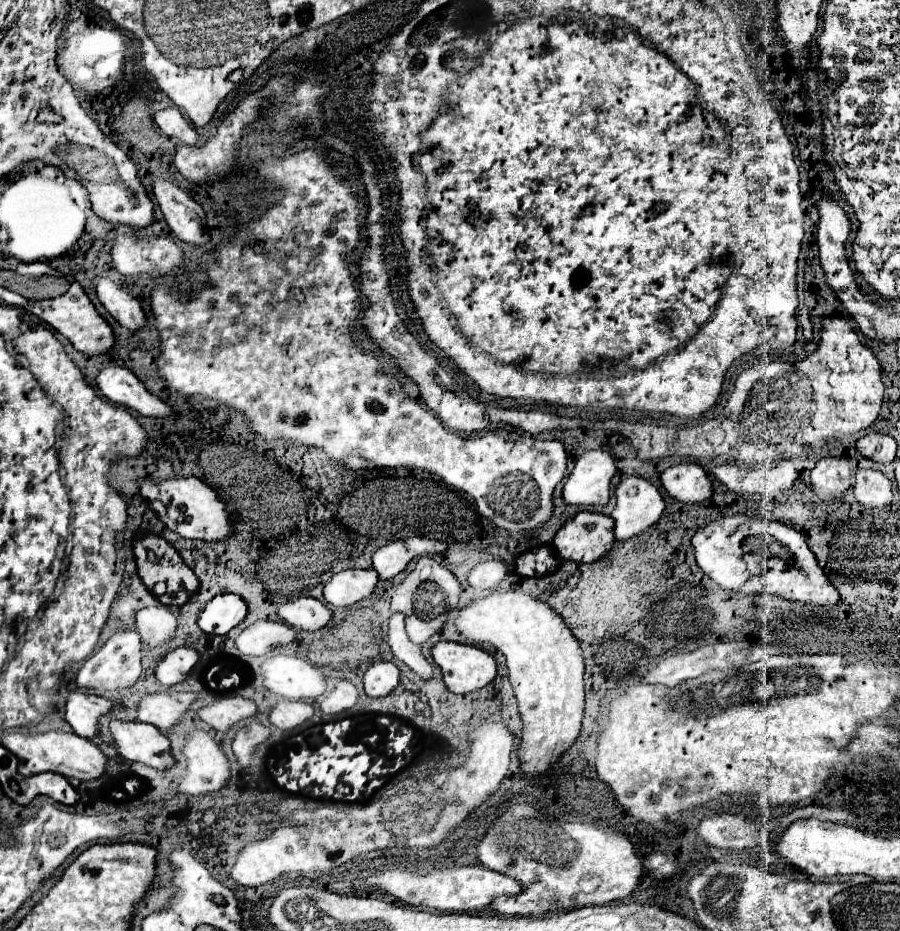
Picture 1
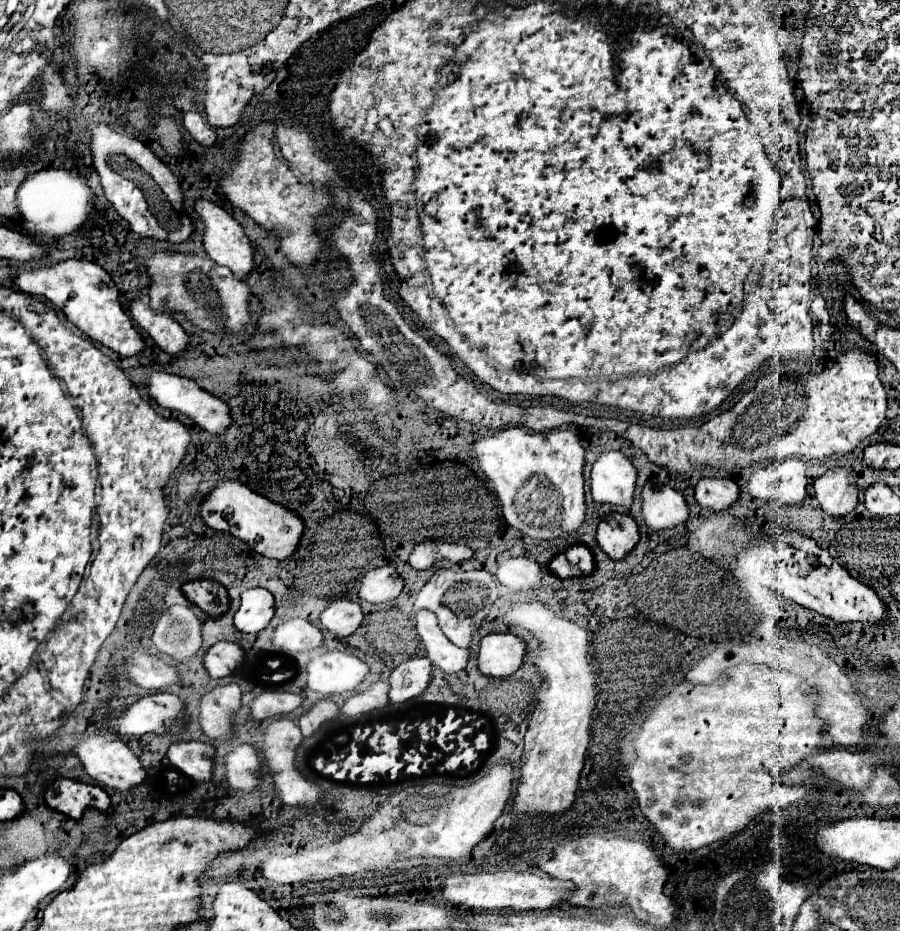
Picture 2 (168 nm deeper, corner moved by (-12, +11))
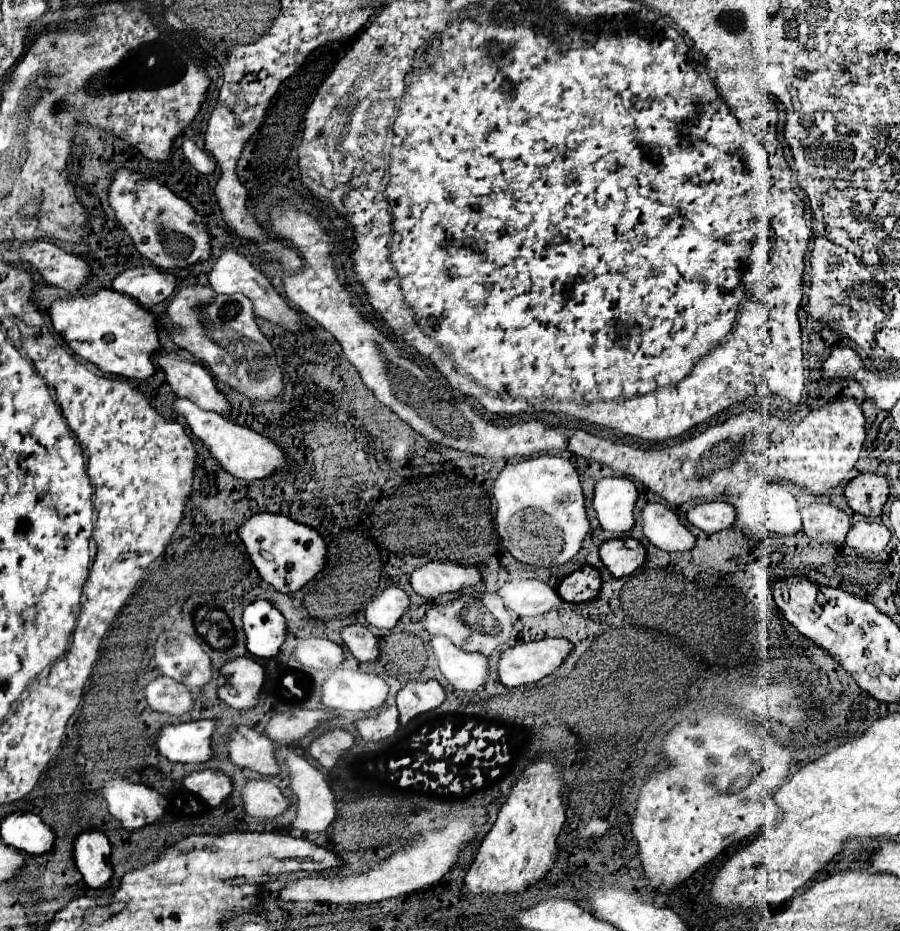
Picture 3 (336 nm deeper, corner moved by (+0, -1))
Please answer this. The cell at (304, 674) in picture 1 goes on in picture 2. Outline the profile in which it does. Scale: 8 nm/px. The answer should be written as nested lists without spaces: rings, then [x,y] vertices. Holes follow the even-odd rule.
[[[329,651],[309,659],[307,689],[317,691],[325,697],[353,691],[367,673],[369,667],[355,655],[349,655],[345,651]]]

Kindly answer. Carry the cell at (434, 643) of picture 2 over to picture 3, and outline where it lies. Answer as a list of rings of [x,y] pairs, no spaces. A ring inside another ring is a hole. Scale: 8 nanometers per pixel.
[[[433,637],[433,651],[441,673],[457,691],[473,693],[489,679],[489,659],[481,653],[469,653],[455,647],[447,637]]]

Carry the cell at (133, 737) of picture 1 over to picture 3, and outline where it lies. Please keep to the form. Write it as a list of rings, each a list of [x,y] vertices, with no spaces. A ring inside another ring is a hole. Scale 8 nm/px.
[[[213,769],[189,773],[183,779],[183,785],[189,791],[201,795],[207,801],[207,805],[211,805],[211,807],[221,805],[233,793],[233,779],[229,775],[225,775],[221,771],[213,771]]]

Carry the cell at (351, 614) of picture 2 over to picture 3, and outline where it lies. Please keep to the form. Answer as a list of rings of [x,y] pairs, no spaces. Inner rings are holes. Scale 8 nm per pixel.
[[[351,625],[351,627],[345,627],[341,635],[357,661],[373,663],[379,659],[379,639],[367,627]]]

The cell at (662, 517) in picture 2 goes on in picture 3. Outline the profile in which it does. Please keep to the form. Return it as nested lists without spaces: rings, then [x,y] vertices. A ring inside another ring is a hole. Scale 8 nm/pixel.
[[[649,503],[643,513],[645,537],[659,549],[677,553],[695,547],[695,535],[679,521],[679,517],[661,503]]]

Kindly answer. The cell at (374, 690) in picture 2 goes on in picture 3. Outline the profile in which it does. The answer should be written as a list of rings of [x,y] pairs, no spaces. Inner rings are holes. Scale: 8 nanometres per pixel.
[[[385,707],[355,725],[365,741],[387,741],[399,731],[399,711],[397,707]]]

